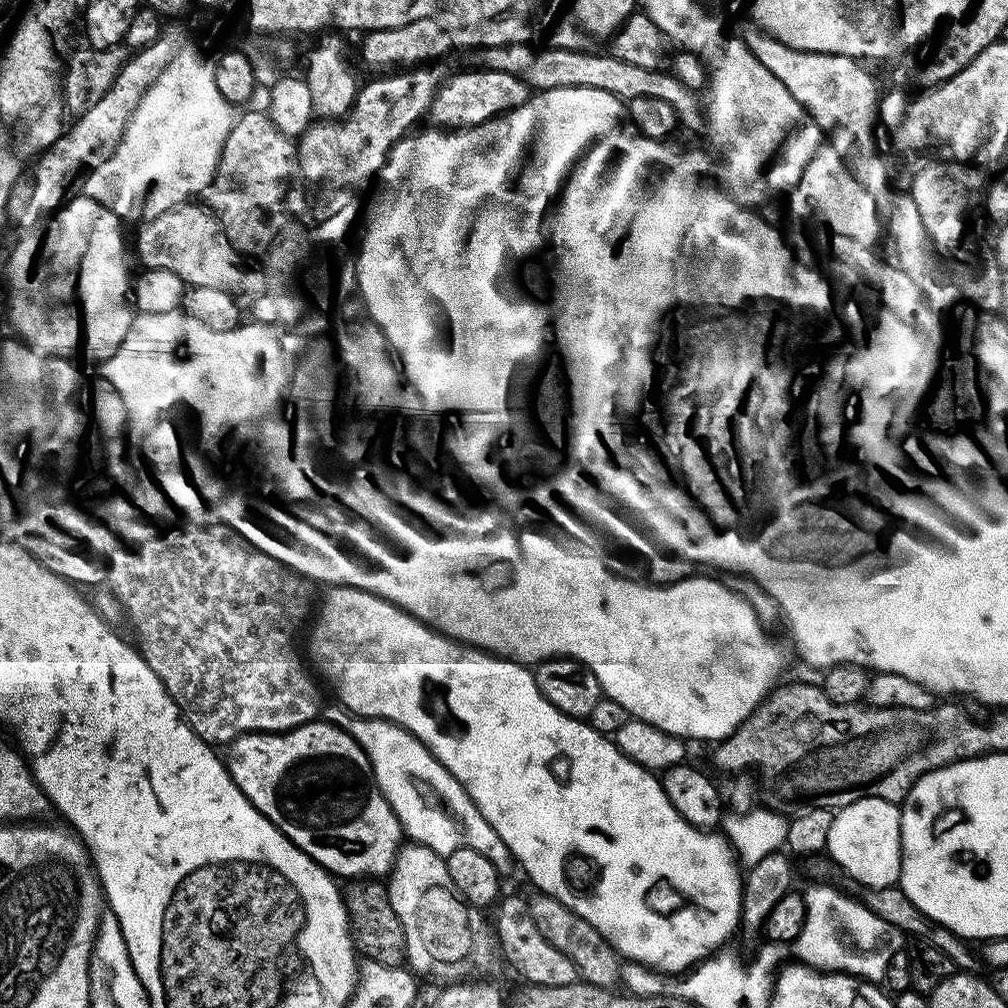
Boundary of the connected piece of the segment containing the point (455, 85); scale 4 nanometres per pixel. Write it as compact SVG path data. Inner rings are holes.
M484 68L480 72L462 72L458 76L452 75L444 82L436 94L434 105L435 123L448 130L458 128L473 128L485 124L488 120L495 120L529 103L530 85L521 76L496 72L493 68Z

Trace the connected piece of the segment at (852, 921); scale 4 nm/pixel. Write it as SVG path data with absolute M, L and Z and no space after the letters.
M812 882L807 886L809 888L802 892L807 912L804 929L794 941L795 959L817 970L844 972L869 982L883 981L891 956L901 951L905 943L905 933L878 918L878 914L874 914L874 910L870 910L863 899L856 897L855 900L832 888L836 886L831 883Z

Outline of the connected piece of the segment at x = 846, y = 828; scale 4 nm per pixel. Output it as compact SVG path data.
M862 798L858 802L848 804L845 808L839 809L832 817L830 826L830 838L828 839L827 855L835 860L837 869L841 873L849 872L854 879L864 888L890 888L893 887L900 879L900 808L895 804L886 802L882 798Z

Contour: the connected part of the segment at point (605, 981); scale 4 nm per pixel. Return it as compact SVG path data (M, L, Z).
M537 891L535 895L527 897L528 913L530 918L534 918L534 926L538 926L542 938L546 938L546 942L550 942L558 950L562 950L562 954L571 958L572 965L576 967L579 979L583 983L593 984L607 990L611 989L612 983L620 980L622 967L622 960L616 949L610 947L600 937L598 930L594 930L594 926L590 926L590 922L586 922L578 914L574 914L574 910L570 910L562 902L558 902L558 898L547 896L542 891Z

